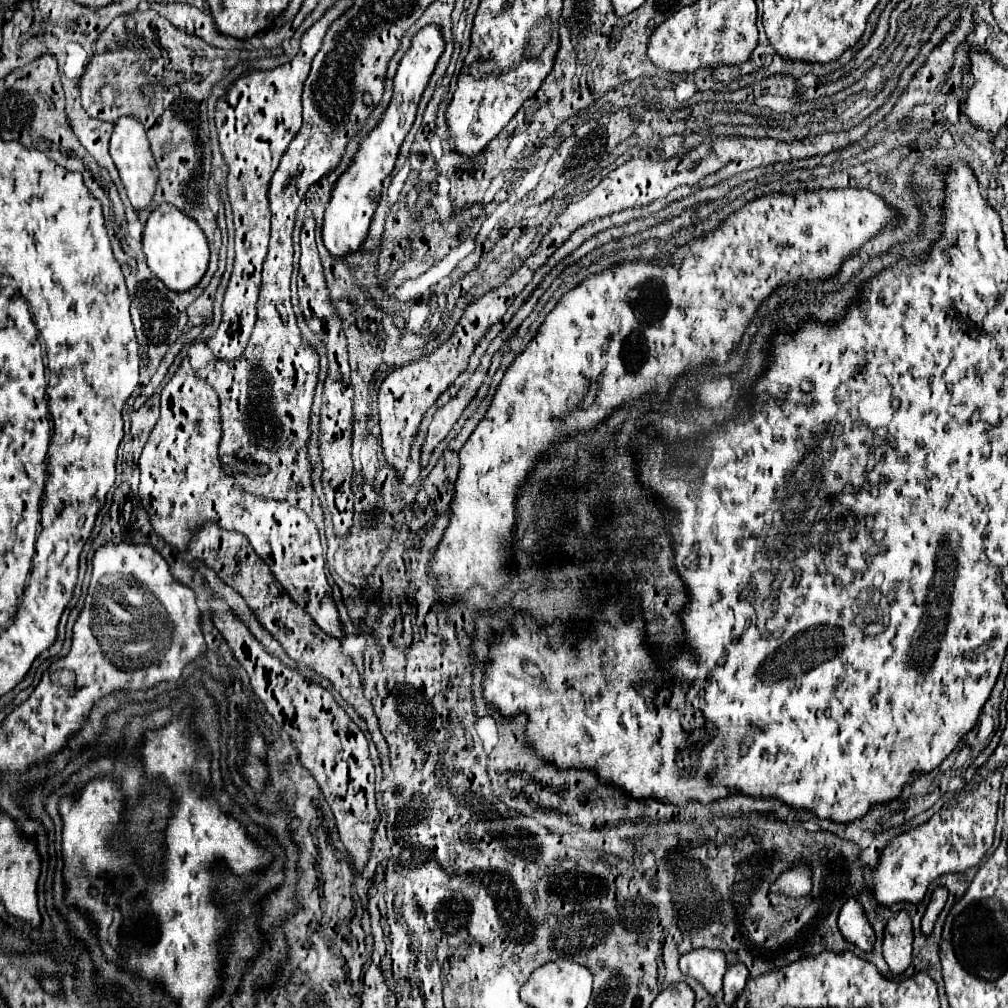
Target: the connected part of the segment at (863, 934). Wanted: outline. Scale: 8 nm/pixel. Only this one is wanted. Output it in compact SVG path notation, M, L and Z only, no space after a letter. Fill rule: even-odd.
M850 898L842 910L840 910L840 916L838 916L838 928L842 932L842 936L854 944L856 948L860 948L862 952L870 954L874 950L874 932L864 916L864 910L862 906Z

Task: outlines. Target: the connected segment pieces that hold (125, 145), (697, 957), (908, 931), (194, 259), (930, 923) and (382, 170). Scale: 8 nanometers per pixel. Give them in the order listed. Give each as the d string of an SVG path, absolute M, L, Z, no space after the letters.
M122 116L122 118L116 120L114 132L112 132L112 138L110 138L110 156L114 160L114 166L118 168L118 174L120 174L122 186L126 188L130 204L136 210L146 208L150 204L152 196L154 196L154 186L156 186L156 180L158 180L158 168L156 168L154 156L150 152L144 126L138 122L138 118Z
M692 950L680 956L680 970L682 974L694 976L708 994L718 994L722 990L722 978L726 974L726 960L724 954L718 950Z
M902 910L892 916L884 930L884 960L894 976L902 974L912 964L912 920Z
M160 204L148 216L142 234L142 248L144 248L148 268L174 292L186 292L194 288L208 268L210 252L208 252L208 242L204 232L192 218L182 214L172 204Z
M940 886L940 888L936 888L932 892L930 904L928 904L928 908L926 908L924 916L922 916L922 932L924 932L924 936L932 934L932 928L934 928L940 912L942 912L942 908L946 906L946 900L948 900L948 890L946 888Z
M424 26L412 36L412 44L408 52L402 56L396 76L394 76L394 96L376 122L376 126L368 132L364 142L358 146L358 152L354 154L350 166L346 172L338 178L338 182L332 188L330 204L324 212L324 222L322 222L322 238L324 246L332 256L344 256L348 252L354 252L362 246L370 218L378 206L380 200L380 190L382 190L382 180L392 172L400 144L404 142L414 116L416 108L420 104L422 92L436 68L436 62L444 50L444 40L440 36L440 30L436 26Z

